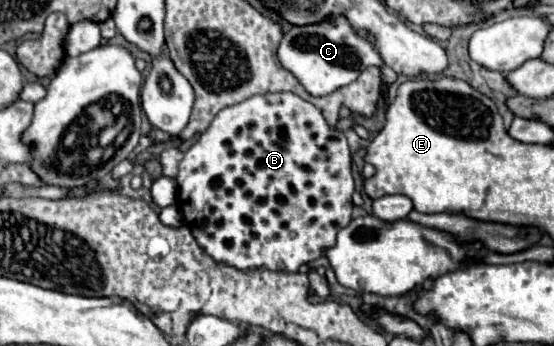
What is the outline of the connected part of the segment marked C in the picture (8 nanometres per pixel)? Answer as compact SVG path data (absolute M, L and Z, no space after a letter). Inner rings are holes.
M330 19L330 23L318 23L310 27L292 27L278 45L278 61L314 97L328 95L352 83L370 65L384 65L370 39L354 35L346 19Z

